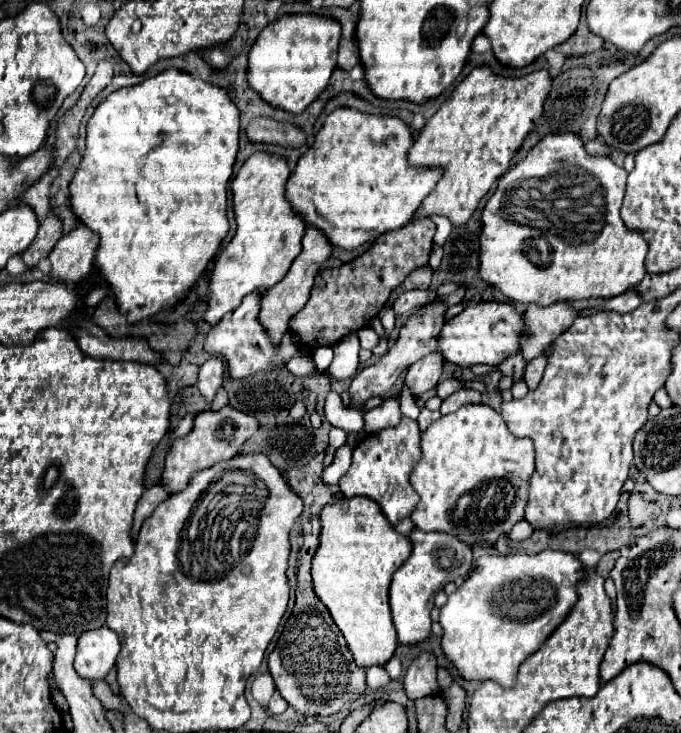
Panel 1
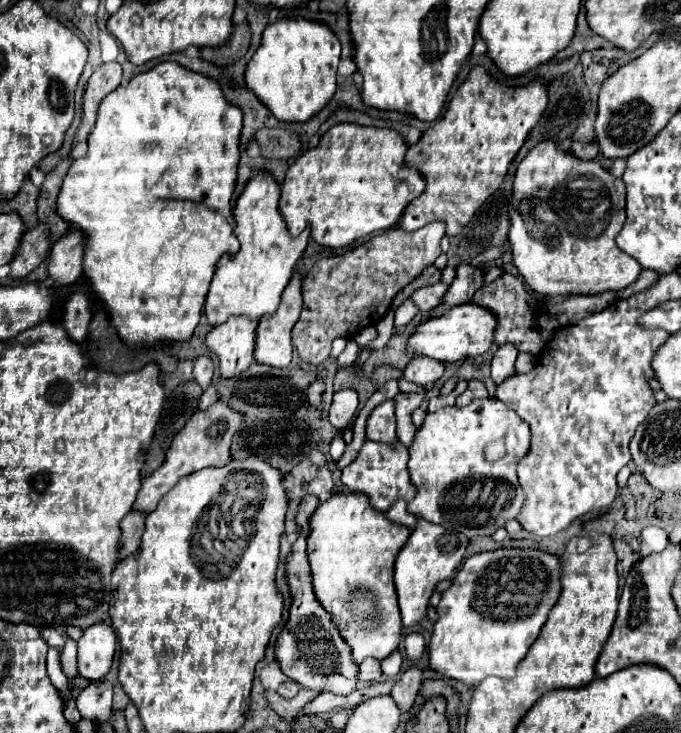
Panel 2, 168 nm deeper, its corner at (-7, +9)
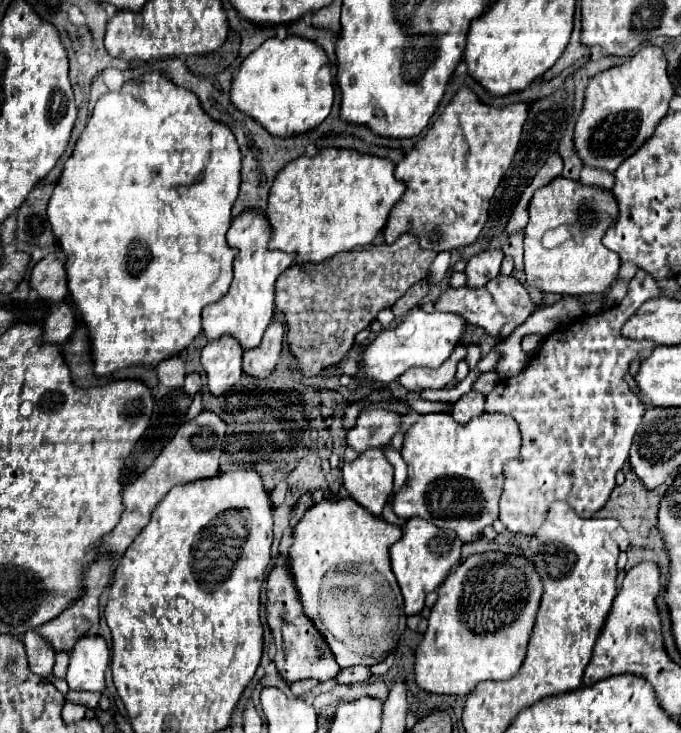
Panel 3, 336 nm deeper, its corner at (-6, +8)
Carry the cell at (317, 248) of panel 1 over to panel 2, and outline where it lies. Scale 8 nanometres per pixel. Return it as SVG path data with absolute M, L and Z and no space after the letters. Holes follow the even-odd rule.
M292 277L284 289L278 311L272 317L260 319L256 327L256 349L254 359L272 367L288 367L292 361L292 327L302 311L300 287L302 277Z

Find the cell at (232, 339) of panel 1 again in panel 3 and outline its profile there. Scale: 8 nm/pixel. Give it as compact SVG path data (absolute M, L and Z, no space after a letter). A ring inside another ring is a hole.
M221 336L219 340L211 340L201 350L201 364L207 374L207 384L211 394L223 394L227 388L235 386L241 376L243 348L231 336Z

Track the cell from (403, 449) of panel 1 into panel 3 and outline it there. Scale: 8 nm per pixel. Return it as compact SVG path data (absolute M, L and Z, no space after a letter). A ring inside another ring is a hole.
M367 448L357 460L343 464L343 484L351 498L371 514L381 516L393 488L393 466L381 448Z

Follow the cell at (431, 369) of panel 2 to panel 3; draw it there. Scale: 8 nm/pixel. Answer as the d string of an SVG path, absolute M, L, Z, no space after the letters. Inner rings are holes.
M459 344L459 348L455 348L455 352L437 370L409 368L405 374L399 376L399 384L411 392L419 392L425 388L443 388L447 382L453 380L455 368L465 358L465 354L465 348Z

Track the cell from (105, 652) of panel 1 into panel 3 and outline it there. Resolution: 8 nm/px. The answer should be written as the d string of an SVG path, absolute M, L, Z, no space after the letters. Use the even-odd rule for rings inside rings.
M83 636L71 650L65 680L71 690L103 692L107 666L109 666L109 646L105 638Z

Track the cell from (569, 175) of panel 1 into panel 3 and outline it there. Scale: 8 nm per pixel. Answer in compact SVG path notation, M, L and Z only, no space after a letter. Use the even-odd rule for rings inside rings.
M563 176L535 190L529 206L529 222L523 228L527 284L541 292L571 296L601 296L617 280L621 260L601 244L605 232L619 216L619 204L611 190L585 186Z

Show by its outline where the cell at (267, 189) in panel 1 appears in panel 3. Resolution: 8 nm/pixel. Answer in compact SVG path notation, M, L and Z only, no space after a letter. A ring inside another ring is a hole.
M245 210L233 218L231 228L227 230L227 242L239 250L233 264L235 276L227 294L203 308L203 330L207 340L217 340L223 334L231 334L245 350L255 348L261 342L261 336L275 312L275 282L295 262L295 252L287 254L281 250L269 250L269 240L271 224L261 210Z

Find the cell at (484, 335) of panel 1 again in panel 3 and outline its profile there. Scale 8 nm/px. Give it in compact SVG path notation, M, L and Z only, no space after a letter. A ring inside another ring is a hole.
M409 312L399 324L385 328L371 344L365 346L363 360L359 362L361 372L357 378L369 378L379 382L397 380L411 366L439 368L455 350L455 346L463 340L467 330L467 320L461 314L453 312Z

